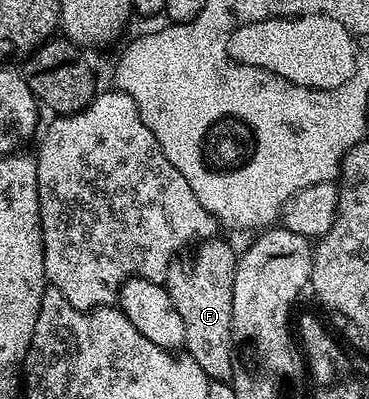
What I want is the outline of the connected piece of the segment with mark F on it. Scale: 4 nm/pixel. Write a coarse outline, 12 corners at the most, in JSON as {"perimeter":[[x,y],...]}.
{"perimeter":[[219,238],[164,287],[185,355],[210,380],[234,375],[239,257]]}

